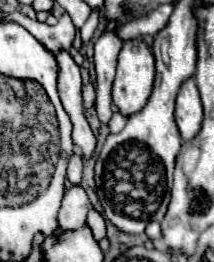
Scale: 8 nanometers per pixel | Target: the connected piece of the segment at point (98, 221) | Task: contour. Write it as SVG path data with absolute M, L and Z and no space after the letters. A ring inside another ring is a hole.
M90 209L90 213L88 213L88 221L86 221L86 223L92 227L92 233L96 235L96 241L100 241L100 239L106 235L106 219L102 217L100 211Z

